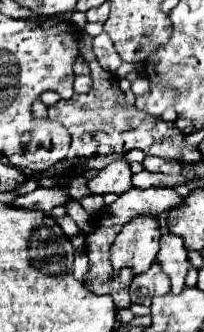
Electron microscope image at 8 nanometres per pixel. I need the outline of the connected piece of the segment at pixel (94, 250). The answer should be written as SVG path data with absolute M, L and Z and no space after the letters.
M131 187L129 191L125 191L123 195L117 197L115 203L107 205L105 211L97 217L97 221L93 223L93 231L87 235L85 239L85 251L87 251L87 257L89 257L89 271L85 275L85 287L97 295L111 295L115 299L115 305L117 307L129 307L129 285L131 285L131 279L133 279L133 271L121 271L119 275L113 275L113 267L111 267L111 261L109 261L109 249L115 241L115 237L119 235L121 227L125 223L129 223L133 217L139 217L139 215L161 215L165 211L171 211L175 207L179 207L179 201L183 201L175 189L171 187L149 187L149 189L139 189L139 187Z

